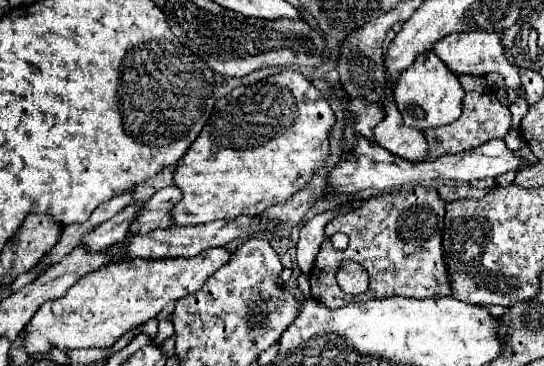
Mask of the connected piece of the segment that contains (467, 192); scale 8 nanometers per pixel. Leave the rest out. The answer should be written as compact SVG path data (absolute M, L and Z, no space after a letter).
M441 185L437 187L437 191L445 203L457 201L457 199L481 199L487 193L487 189L477 189L469 185Z

